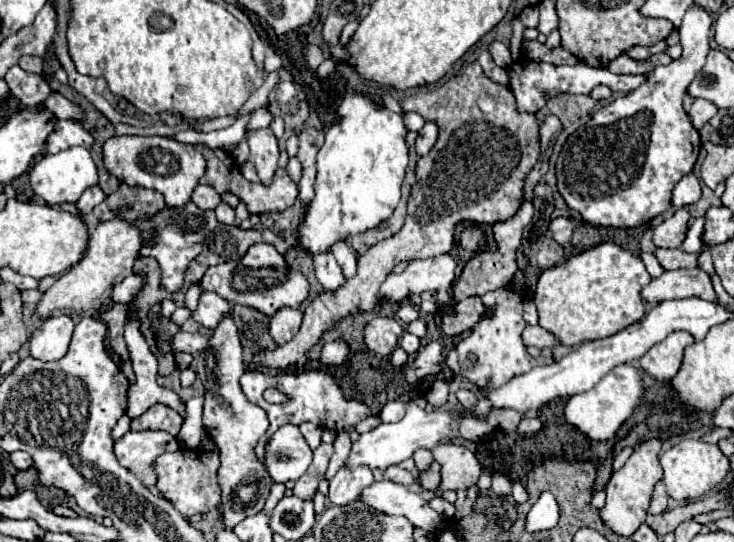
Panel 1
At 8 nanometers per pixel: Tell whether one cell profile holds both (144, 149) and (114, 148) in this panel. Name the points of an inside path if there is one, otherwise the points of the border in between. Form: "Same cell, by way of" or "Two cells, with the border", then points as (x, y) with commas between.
Same cell, by way of (129, 144)

